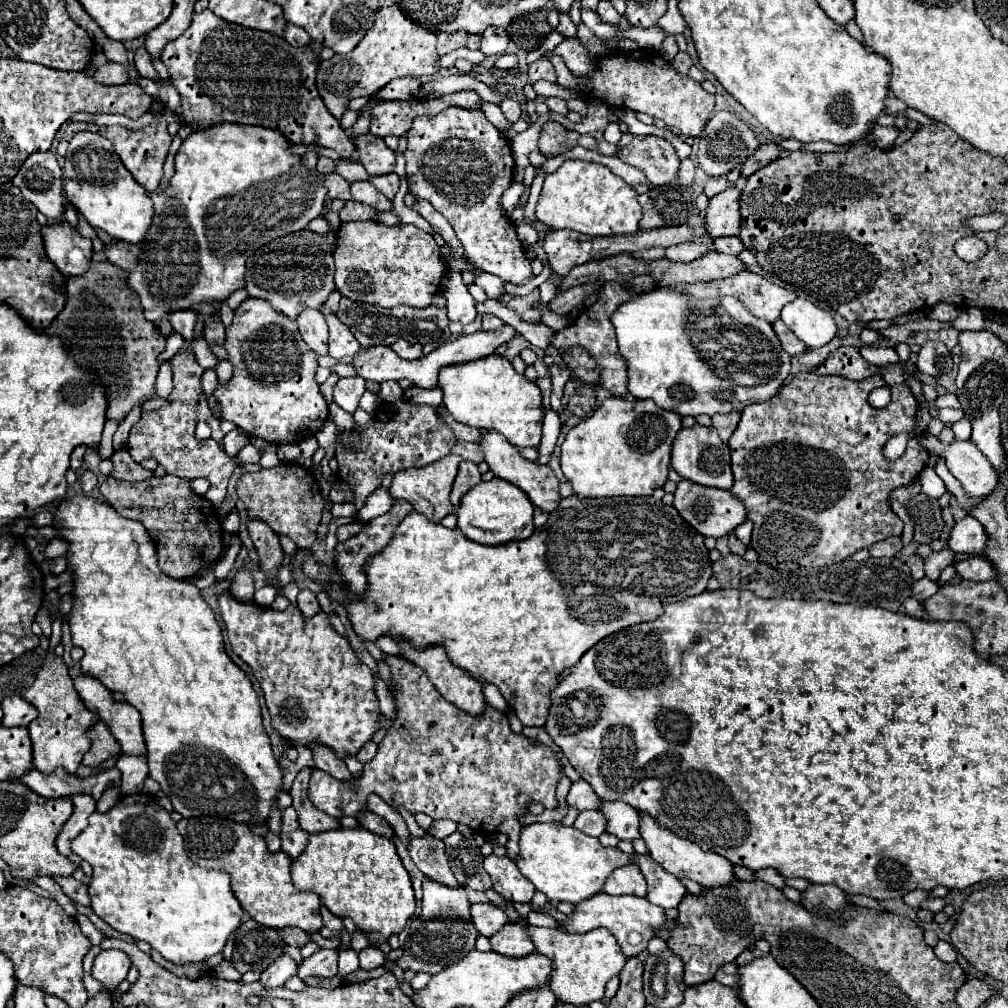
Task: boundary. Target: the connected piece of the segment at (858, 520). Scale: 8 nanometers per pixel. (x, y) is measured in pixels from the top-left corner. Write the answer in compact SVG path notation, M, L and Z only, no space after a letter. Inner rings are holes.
M802 372L802 374L796 374L784 388L778 396L770 398L768 402L760 402L760 404L752 404L752 406L746 406L744 412L742 412L742 420L736 428L736 432L732 434L728 446L730 446L730 452L732 452L732 472L734 472L734 486L732 486L732 496L736 496L740 502L744 502L746 506L746 512L754 524L754 532L752 532L752 548L758 552L760 556L760 562L766 562L768 566L772 568L778 568L778 570L796 570L800 566L828 566L828 564L834 564L834 562L842 562L846 558L850 558L856 550L862 550L862 548L870 548L872 544L884 540L884 538L890 538L890 536L900 536L902 534L902 520L892 512L890 508L890 502L888 502L888 496L894 488L900 488L900 486L906 486L910 484L914 478L918 478L918 474L922 472L922 468L926 466L928 462L928 450L920 444L920 440L916 438L914 434L914 428L916 428L916 412L918 412L918 402L916 398L912 396L910 388L904 386L904 384L894 384L890 386L890 394L892 394L892 400L886 408L882 410L876 410L868 404L868 394L874 390L874 388L880 388L880 386L886 386L886 382L882 380L880 374L872 376L872 378L866 378L862 382L856 382L856 380L850 380L850 378L844 378L844 376L820 376L820 374L814 374L814 372ZM898 434L912 434L912 438L908 440L908 448L906 452L896 458L896 460L886 460L882 450L886 446L886 442L892 438L892 436L898 436Z

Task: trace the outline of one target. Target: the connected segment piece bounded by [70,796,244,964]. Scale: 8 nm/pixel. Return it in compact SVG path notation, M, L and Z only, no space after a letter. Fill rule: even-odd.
M124 796L112 810L108 810L106 814L100 814L100 812L92 812L90 818L88 818L88 826L84 828L82 834L78 834L74 840L72 840L72 852L78 854L82 860L86 860L92 868L94 868L94 874L92 874L92 882L88 886L88 896L90 896L90 906L92 910L108 924L112 926L114 930L122 932L122 934L130 934L132 938L136 940L144 940L152 946L152 950L156 950L164 960L170 960L174 964L188 964L188 962L204 962L206 958L222 952L224 944L226 944L226 938L240 926L242 922L242 916L244 916L244 910L242 906L238 904L236 896L232 894L230 890L230 874L226 872L214 872L214 870L204 870L200 866L196 866L188 854L184 852L184 844L182 844L182 836L176 828L176 822L170 818L170 814L160 808L150 796Z

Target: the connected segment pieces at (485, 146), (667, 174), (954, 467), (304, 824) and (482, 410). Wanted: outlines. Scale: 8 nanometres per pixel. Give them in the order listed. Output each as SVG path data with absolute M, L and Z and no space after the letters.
M446 108L436 116L418 116L406 134L408 190L428 200L454 228L472 264L510 284L524 284L532 276L514 224L502 214L500 196L512 184L514 160L504 134L494 128L482 110Z
M656 136L634 138L618 152L618 158L644 172L652 186L674 182L680 168L680 158L672 144Z
M924 432L924 446L928 446L930 454L942 454L946 458L948 470L962 482L962 486L964 486L968 496L986 496L986 494L990 494L998 486L996 470L992 468L988 458L984 458L984 454L976 448L976 444L972 440L964 440L964 442L954 440L950 446L942 446L936 436Z
M304 768L294 784L292 784L292 790L290 790L290 796L292 796L292 806L294 810L298 812L298 822L300 822L300 828L314 834L314 832L326 832L326 830L334 830L338 828L338 820L316 810L314 804L308 800L308 780L310 780L310 770Z
M492 354L460 366L446 366L440 370L438 388L444 394L444 406L454 416L456 422L474 426L480 430L494 430L506 436L512 446L532 446L540 444L544 406L540 388L526 376L518 374L510 360Z

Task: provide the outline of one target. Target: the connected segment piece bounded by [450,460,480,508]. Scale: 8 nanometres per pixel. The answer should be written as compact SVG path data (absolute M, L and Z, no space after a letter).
M462 460L460 468L458 468L458 476L454 480L452 494L450 494L450 502L454 504L454 508L460 506L460 498L470 488L474 488L478 482L480 482L480 470L478 470L478 466L474 462L470 462L470 460Z

